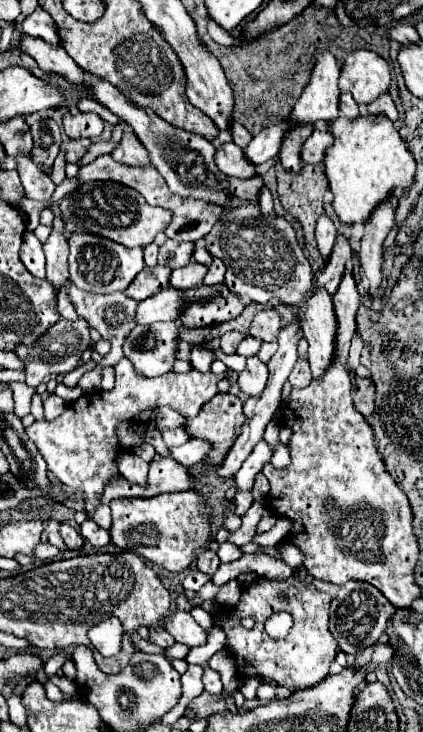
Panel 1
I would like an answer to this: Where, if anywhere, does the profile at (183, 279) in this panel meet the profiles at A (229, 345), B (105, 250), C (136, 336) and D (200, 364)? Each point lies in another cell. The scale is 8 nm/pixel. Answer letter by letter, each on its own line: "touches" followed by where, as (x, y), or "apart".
A: apart
B: apart
C: apart
D: apart

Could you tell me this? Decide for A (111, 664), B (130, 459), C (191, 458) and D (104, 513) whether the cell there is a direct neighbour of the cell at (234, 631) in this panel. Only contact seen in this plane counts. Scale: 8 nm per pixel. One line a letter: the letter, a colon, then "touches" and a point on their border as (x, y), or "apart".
A: apart
B: apart
C: apart
D: apart

